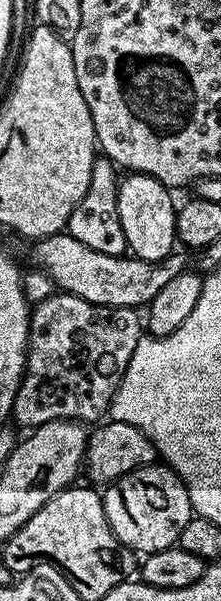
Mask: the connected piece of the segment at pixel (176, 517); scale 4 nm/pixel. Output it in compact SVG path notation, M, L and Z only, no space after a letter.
M165 465L138 467L132 473L115 479L101 492L101 497L112 533L116 533L123 547L135 553L141 553L143 556L175 546L184 525L188 525L188 521L195 518L192 501L188 497L188 489L182 484L178 474Z

